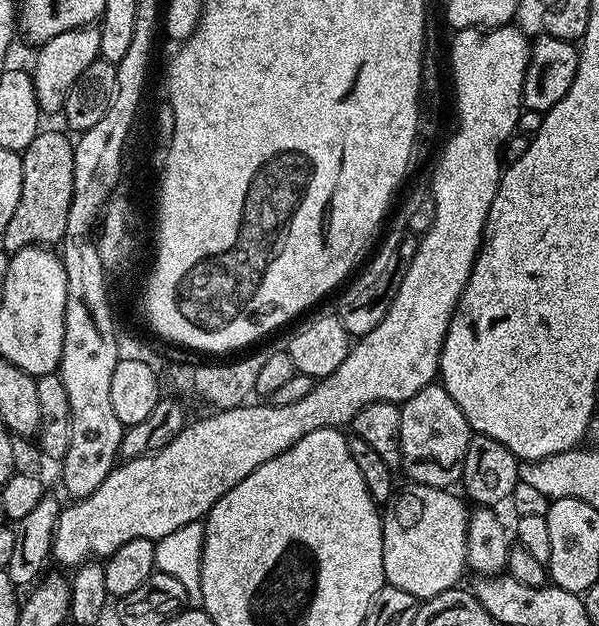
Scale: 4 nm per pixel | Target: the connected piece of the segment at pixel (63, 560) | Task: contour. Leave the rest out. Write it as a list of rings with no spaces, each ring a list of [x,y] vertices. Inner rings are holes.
[[[515,25],[504,27],[469,27],[463,31],[454,31],[454,40],[450,43],[450,75],[454,78],[454,99],[458,102],[458,132],[446,143],[438,164],[434,167],[434,180],[428,183],[428,190],[436,201],[436,217],[426,234],[418,240],[418,248],[404,273],[404,281],[400,281],[400,289],[396,289],[396,297],[384,313],[384,321],[372,329],[372,333],[361,336],[351,346],[350,352],[340,361],[340,365],[332,373],[315,382],[312,393],[300,397],[300,401],[292,401],[292,405],[276,405],[273,401],[258,401],[255,407],[243,405],[227,411],[215,410],[214,415],[206,415],[203,419],[187,422],[186,428],[164,449],[151,451],[135,459],[119,462],[113,471],[104,477],[104,482],[96,493],[77,501],[65,504],[56,521],[54,530],[53,562],[62,567],[77,569],[91,557],[108,557],[124,545],[124,541],[137,539],[153,539],[155,541],[168,537],[180,525],[188,525],[205,520],[207,513],[252,469],[260,469],[264,461],[272,461],[272,457],[280,457],[300,437],[308,437],[308,433],[316,433],[316,429],[339,429],[353,424],[354,414],[364,405],[373,403],[397,403],[408,401],[408,397],[416,397],[420,389],[439,378],[438,366],[442,356],[444,337],[448,333],[450,319],[454,315],[456,305],[468,285],[468,277],[474,268],[478,251],[482,248],[482,234],[488,221],[488,209],[492,209],[492,201],[496,197],[498,180],[504,170],[500,162],[500,152],[510,136],[519,130],[518,118],[524,115],[522,106],[522,90],[524,89],[524,73],[530,60],[531,40]]]

